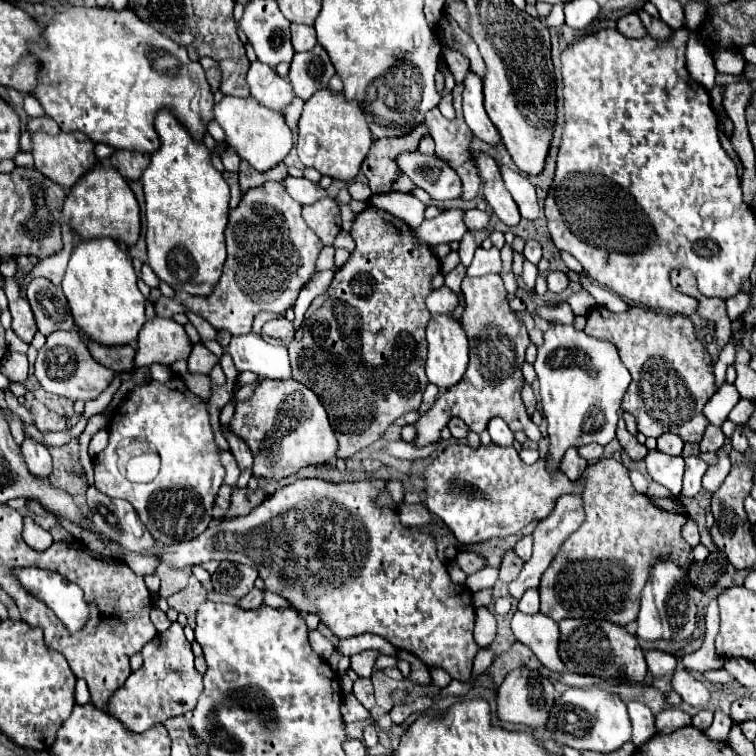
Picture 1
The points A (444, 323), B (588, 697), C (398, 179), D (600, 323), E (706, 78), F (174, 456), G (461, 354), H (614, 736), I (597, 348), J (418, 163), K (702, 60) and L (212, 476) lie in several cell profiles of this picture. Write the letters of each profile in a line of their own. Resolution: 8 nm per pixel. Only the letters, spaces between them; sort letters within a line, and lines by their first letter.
A G
B H
C
D
E K
F L
I
J

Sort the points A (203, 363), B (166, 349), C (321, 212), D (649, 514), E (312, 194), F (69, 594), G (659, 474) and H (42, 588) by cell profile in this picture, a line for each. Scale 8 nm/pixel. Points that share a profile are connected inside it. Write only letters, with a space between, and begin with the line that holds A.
A
B
C
D
E
F H
G

